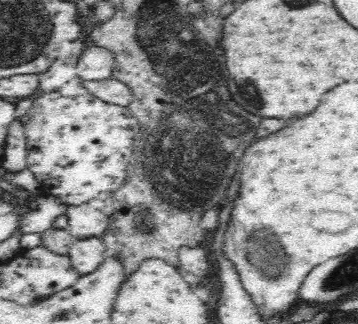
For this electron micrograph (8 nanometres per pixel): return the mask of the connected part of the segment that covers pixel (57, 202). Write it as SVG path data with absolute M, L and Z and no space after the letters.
M36 194L34 196L35 210L23 209L19 220L19 230L24 234L43 234L53 229L57 216L67 213L68 204L60 198Z

